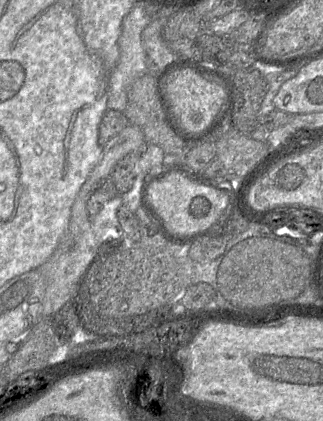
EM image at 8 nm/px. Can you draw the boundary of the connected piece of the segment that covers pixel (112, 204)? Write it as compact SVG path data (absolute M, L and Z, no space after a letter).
M117 195L106 202L98 214L91 218L94 234L99 242L109 242L111 240L124 237L124 231L118 221L118 209L122 205L122 195Z

